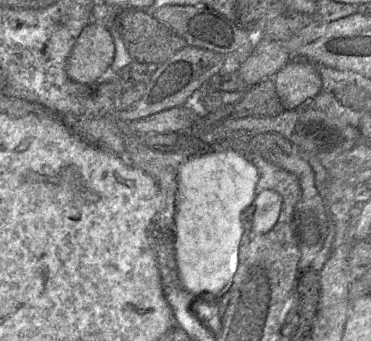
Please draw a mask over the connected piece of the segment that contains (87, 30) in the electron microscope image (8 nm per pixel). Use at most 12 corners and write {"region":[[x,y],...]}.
{"region":[[90,23],[66,64],[68,77],[97,85],[115,57],[105,26]]}

